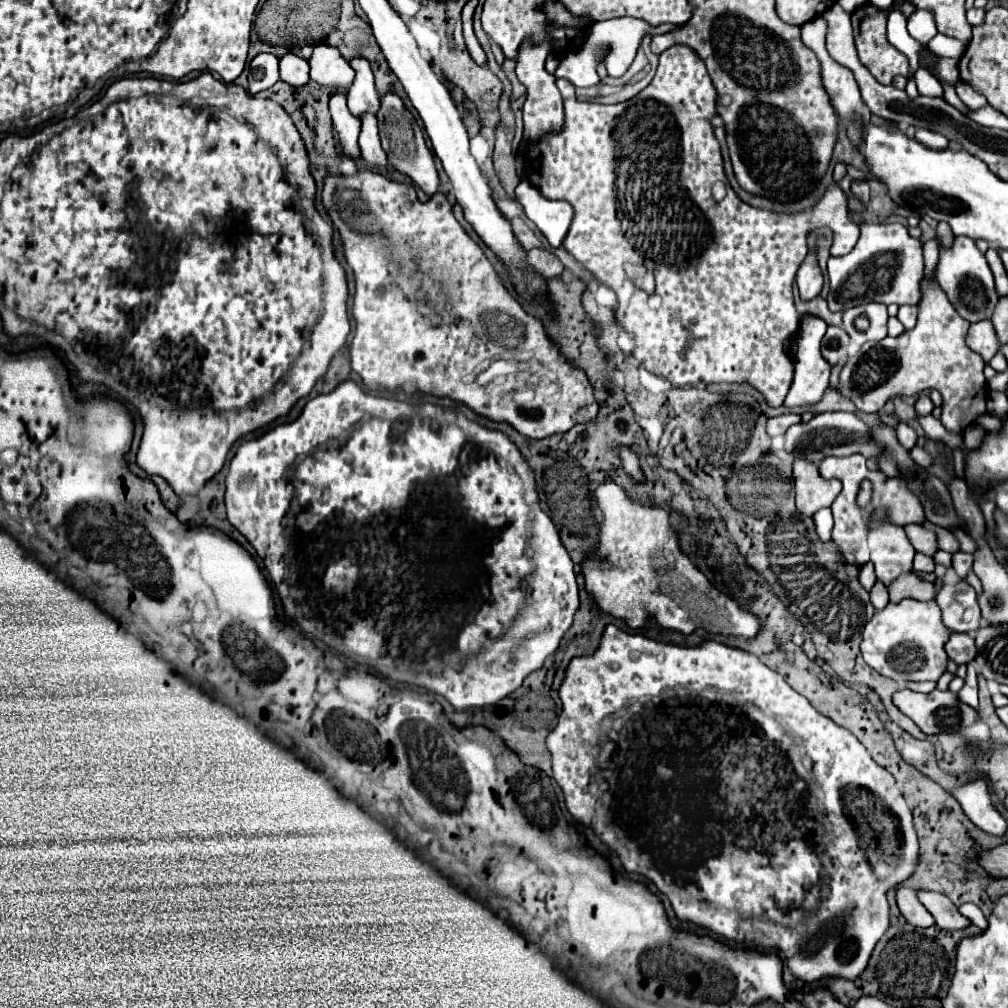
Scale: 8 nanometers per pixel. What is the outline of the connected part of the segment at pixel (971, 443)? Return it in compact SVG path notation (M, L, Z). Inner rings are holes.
M971 425L971 427L967 427L967 429L965 429L965 435L963 435L965 447L967 447L967 449L979 447L979 443L983 441L983 437L985 437L985 431L983 431L981 425Z

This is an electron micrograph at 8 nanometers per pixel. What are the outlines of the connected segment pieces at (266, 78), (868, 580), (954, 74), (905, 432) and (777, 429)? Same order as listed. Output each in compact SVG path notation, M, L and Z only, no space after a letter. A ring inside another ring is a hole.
M259 53L249 67L249 91L251 95L269 89L279 81L279 59L271 53Z
M865 563L865 565L859 569L859 581L863 583L863 587L865 587L867 591L873 587L873 583L877 581L875 571L873 571L873 563Z
M937 57L935 73L937 73L939 79L943 79L943 81L947 81L947 83L957 83L957 81L959 81L957 59L943 59L943 57Z
M899 423L899 427L897 427L897 437L899 437L899 441L903 443L903 447L905 449L913 449L915 447L915 443L917 443L917 433L907 425L907 423Z
M785 413L785 415L779 415L779 417L771 417L767 421L767 433L769 437L779 437L779 435L785 435L785 431L799 423L801 421L801 415L793 415L793 413Z

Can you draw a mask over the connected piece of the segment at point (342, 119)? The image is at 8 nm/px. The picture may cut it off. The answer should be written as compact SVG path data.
M345 93L331 95L331 99L329 99L329 111L331 111L333 127L339 133L343 153L347 157L351 157L351 159L357 159L361 155L359 147L357 147L357 137L359 137L361 121L355 115L351 115L351 111L347 109Z

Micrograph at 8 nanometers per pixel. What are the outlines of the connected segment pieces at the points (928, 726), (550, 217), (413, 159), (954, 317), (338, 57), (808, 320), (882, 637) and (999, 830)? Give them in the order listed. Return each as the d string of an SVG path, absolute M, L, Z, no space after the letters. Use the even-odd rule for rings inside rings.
M901 689L893 695L893 703L909 717L915 721L915 725L925 733L925 735L939 735L939 733L957 733L963 727L973 725L977 711L969 705L963 705L959 697L953 691L931 691L931 693L917 693L911 689Z
M521 181L517 187L517 201L523 205L525 215L547 237L551 247L563 247L563 237L571 227L575 211L567 201L547 199L529 181Z
M389 91L389 93L381 95L377 121L379 121L379 135L381 135L383 151L387 153L389 163L393 163L407 177L411 177L413 183L419 185L427 195L437 193L439 191L439 177L437 177L437 169L435 169L435 159L433 159L431 151L427 149L427 143L423 139L423 133L413 117L413 113L403 105L403 101L397 93ZM393 117L395 117L395 127L393 127Z
M923 279L923 299L919 303L919 319L917 319L917 327L911 331L905 331L899 337L885 337L883 341L869 341L865 343L857 355L847 357L843 361L843 369L839 373L839 385L837 391L851 399L859 411L863 413L879 413L883 409L883 405L897 396L912 396L922 392L925 389L936 389L943 395L943 407L945 407L945 427L951 433L961 433L967 425L971 425L979 415L987 413L985 407L985 375L983 375L983 367L985 361L983 357L979 357L975 351L971 351L965 343L965 335L969 329L969 321L965 321L963 317L959 317L959 313L955 313L955 307L947 301L947 295L939 289L937 281L931 279ZM981 399L979 405L975 405L975 401Z
M317 45L309 57L311 79L321 85L335 85L339 89L347 89L353 83L353 69L343 59L339 49L331 45Z
M805 315L801 319L799 333L797 333L799 351L795 355L795 361L793 361L793 367L795 367L793 385L791 385L793 389L789 389L785 403L801 403L801 405L811 403L813 405L813 403L817 403L821 399L821 395L829 387L829 369L831 369L831 365L821 355L821 339L823 339L825 331L827 331L827 323L821 317L817 317L817 315Z
M903 599L901 603L887 603L885 609L877 611L873 619L865 625L863 641L861 641L861 653L869 667L879 671L881 675L895 679L895 681L937 681L945 669L947 669L947 653L945 643L951 635L951 629L947 629L941 621L941 609L935 601L915 601L915 599Z
M975 779L971 783L965 783L953 789L951 795L959 801L965 815L985 833L1001 837L1007 831L1007 821L995 809L985 779Z

